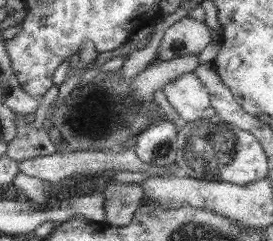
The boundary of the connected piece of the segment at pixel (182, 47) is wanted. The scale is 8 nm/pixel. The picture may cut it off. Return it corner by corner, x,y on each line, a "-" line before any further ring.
185,16
163,33
157,59
167,61
185,55
198,55
211,42
210,31
203,22

